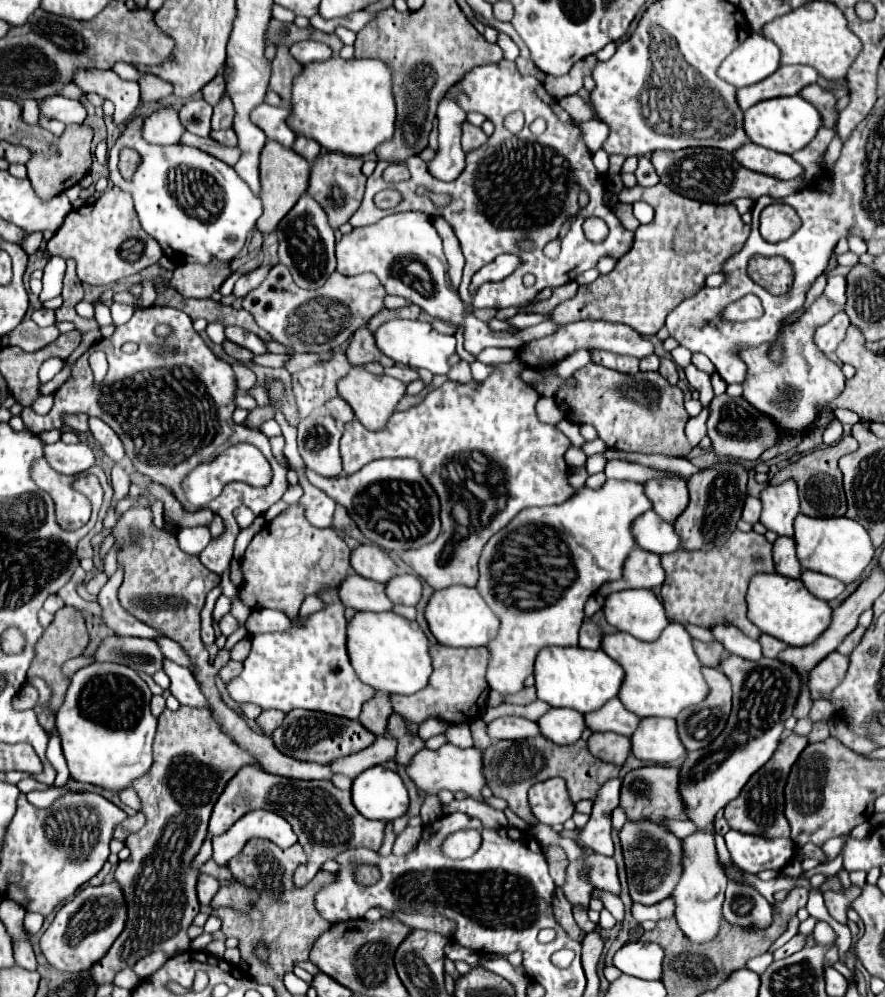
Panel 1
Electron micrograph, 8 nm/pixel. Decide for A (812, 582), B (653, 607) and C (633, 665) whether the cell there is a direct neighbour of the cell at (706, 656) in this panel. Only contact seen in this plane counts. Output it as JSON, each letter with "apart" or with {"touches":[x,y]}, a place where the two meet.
{"A":"apart","B":"apart","C":{"touches":[695,653]}}

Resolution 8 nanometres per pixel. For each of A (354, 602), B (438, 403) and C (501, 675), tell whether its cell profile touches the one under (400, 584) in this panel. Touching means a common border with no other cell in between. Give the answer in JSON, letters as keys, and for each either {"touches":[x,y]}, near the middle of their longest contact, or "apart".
{"A":{"touches":[387,596]},"B":{"touches":[417,575]},"C":"apart"}

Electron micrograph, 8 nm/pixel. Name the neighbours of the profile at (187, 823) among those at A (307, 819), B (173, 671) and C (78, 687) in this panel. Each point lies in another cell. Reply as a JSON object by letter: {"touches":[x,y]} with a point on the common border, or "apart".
{"A":{"touches":[220,795]},"B":{"touches":[193,706]},"C":{"touches":[152,752]}}

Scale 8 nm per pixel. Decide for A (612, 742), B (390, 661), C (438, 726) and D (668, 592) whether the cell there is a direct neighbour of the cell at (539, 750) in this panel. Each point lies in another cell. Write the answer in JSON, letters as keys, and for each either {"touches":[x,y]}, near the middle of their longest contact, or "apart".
{"A":{"touches":[600,759]},"B":"apart","C":"apart","D":"apart"}

